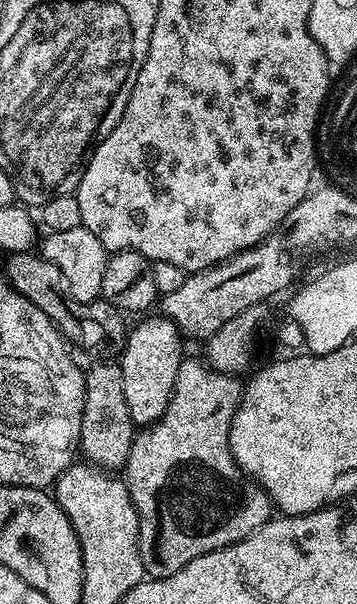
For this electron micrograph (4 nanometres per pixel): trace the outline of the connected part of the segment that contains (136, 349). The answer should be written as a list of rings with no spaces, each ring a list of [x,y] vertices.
[[[155,316],[145,317],[136,327],[129,329],[126,334],[124,349],[118,358],[118,365],[122,368],[122,385],[126,388],[126,408],[130,408],[130,416],[137,427],[147,428],[156,422],[166,412],[174,392],[174,380],[178,376],[180,363],[186,357],[186,351],[180,341],[182,335],[169,318]]]

